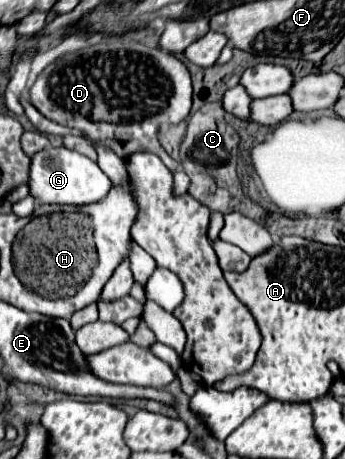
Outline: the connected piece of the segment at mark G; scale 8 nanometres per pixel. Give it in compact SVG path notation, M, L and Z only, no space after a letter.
M46 147L32 157L30 163L30 195L38 203L46 205L90 205L94 201L102 201L110 191L110 179L102 173L102 169L90 161L88 157L70 151L66 147Z

